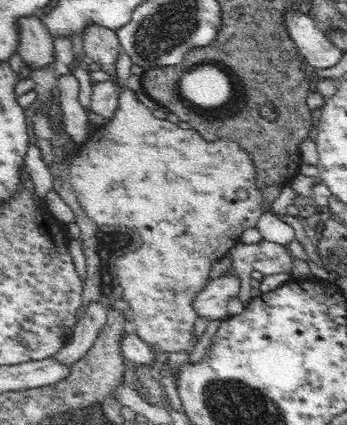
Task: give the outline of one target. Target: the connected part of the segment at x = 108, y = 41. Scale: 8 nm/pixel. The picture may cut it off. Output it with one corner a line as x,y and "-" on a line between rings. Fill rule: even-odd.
92,22
85,26
82,34
83,49
87,56
100,64
100,67
103,66
108,75
117,74
115,64
121,52
121,44
116,32

